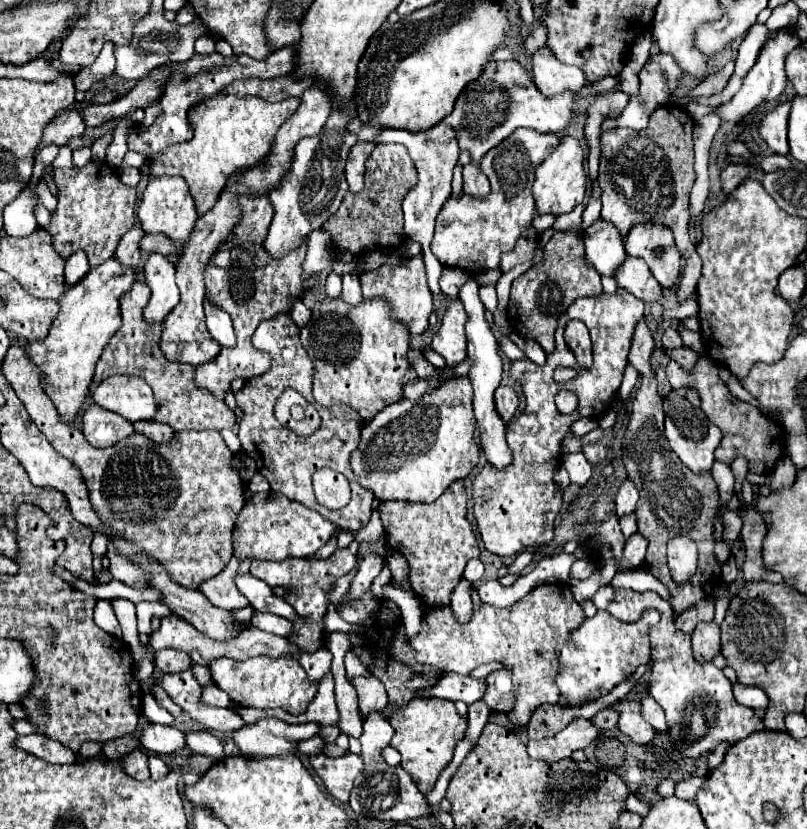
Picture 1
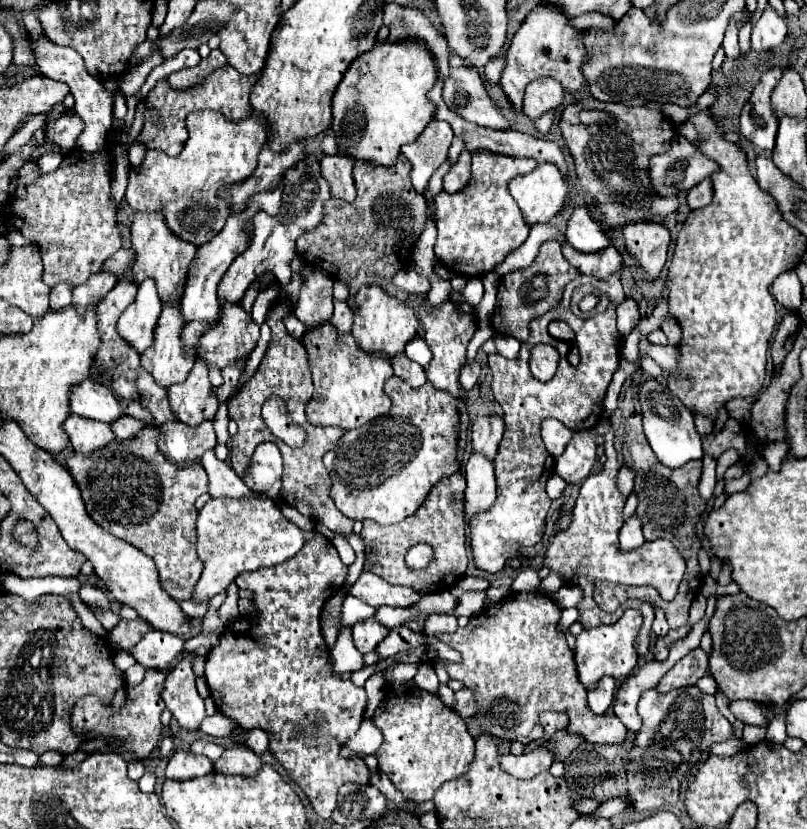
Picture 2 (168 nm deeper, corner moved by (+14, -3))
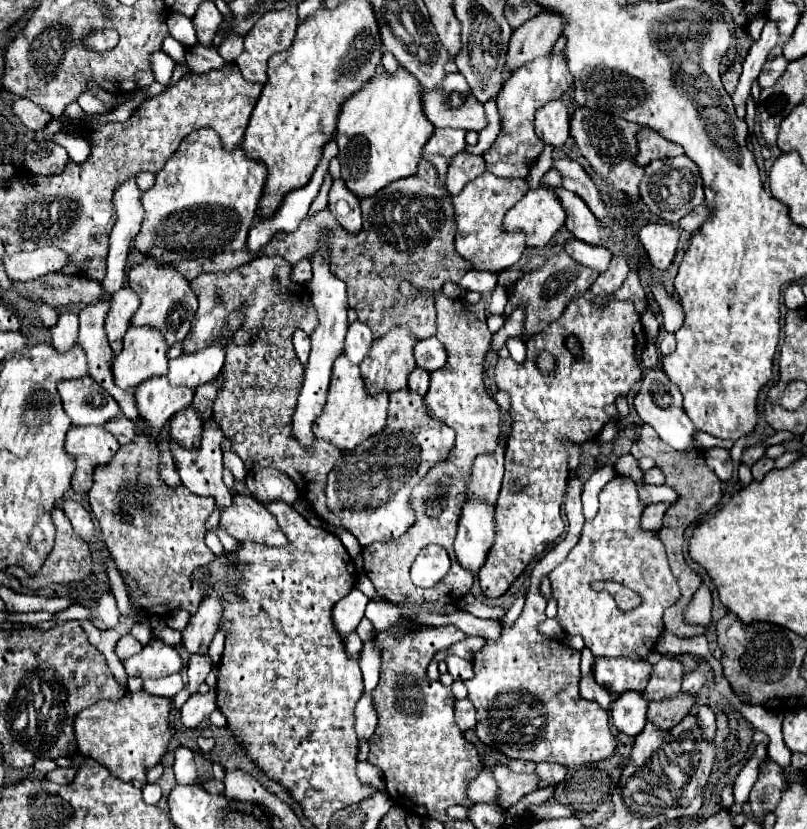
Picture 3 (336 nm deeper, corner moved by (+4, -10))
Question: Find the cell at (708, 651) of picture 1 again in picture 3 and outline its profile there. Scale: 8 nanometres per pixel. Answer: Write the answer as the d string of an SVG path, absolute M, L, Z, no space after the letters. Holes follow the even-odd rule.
M680 691L670 699L652 701L648 705L648 721L656 723L662 729L672 729L684 715L690 713L690 709L696 705L698 695Z

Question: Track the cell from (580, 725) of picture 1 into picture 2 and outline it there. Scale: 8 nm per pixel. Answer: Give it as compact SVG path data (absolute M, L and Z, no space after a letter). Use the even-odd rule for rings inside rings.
M540 746L532 752L520 754L520 756L506 754L500 758L502 770L518 780L530 780L542 772L548 772L552 762L554 762L554 754L546 746Z

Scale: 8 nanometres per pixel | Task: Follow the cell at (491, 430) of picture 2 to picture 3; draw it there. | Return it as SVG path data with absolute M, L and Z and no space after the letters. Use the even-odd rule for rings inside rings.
M498 443L498 447L492 453L482 453L476 457L476 463L472 467L472 483L468 483L468 495L484 497L490 503L494 503L502 485L502 475L504 443Z

